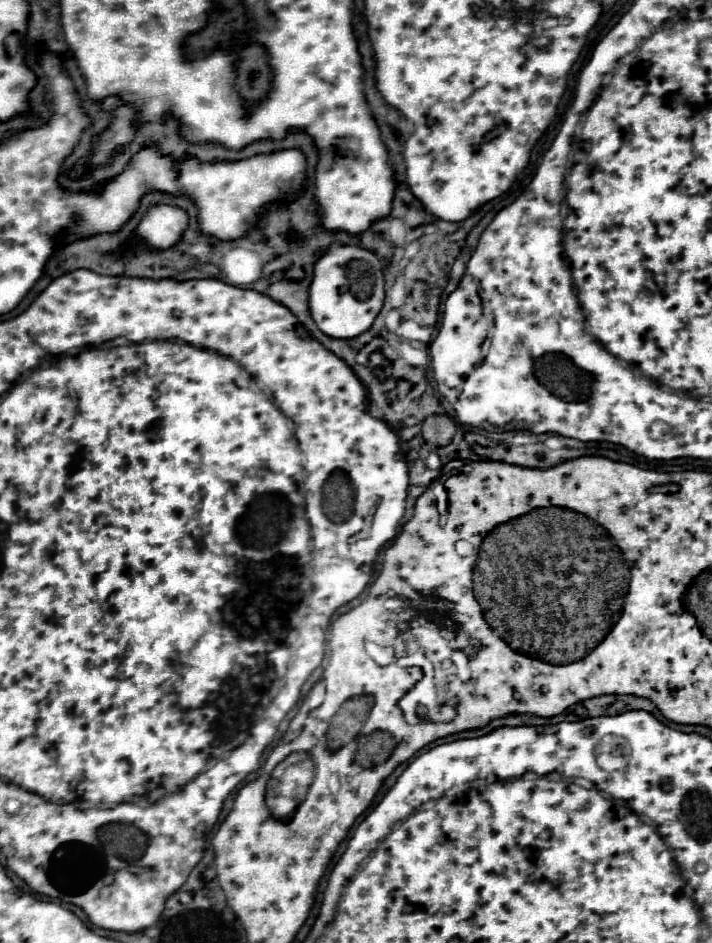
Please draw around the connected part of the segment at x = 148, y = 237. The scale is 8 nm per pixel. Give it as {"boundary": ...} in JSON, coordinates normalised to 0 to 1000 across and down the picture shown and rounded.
{"boundary":[[[233,216],[216,218],[194,238],[191,248],[183,252],[183,257],[199,252],[211,263],[233,265],[256,252],[261,240],[264,240],[264,227],[258,223]]]}

